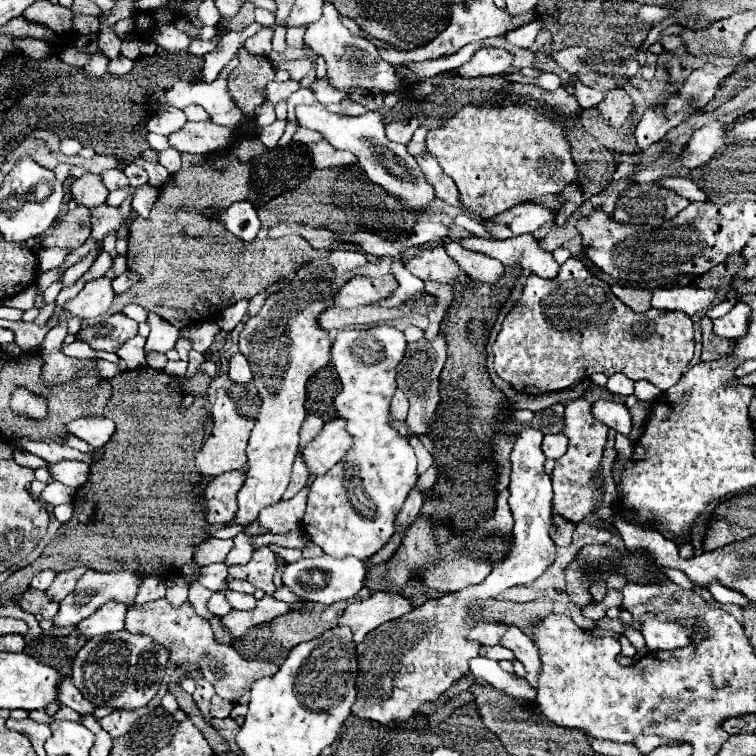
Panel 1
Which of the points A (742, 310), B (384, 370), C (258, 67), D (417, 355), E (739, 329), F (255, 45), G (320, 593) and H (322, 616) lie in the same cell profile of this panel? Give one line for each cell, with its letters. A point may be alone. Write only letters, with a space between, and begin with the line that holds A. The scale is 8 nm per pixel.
A E
B
C
D
F
G
H

